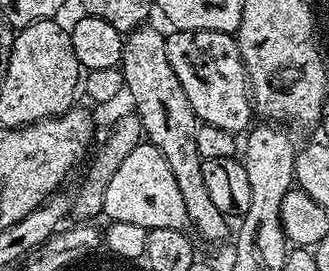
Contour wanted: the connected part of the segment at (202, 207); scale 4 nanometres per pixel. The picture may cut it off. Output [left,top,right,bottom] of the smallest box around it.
[119,24,231,241]

